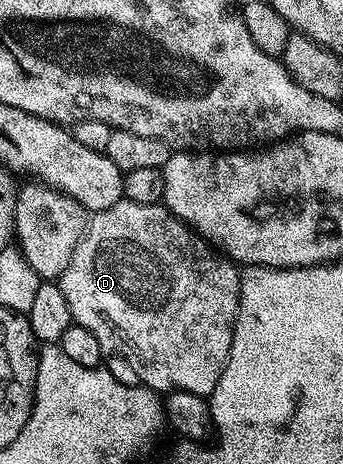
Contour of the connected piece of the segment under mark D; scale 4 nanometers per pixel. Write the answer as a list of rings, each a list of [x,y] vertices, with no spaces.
[[[121,199],[113,206],[109,206],[109,210],[101,210],[88,219],[85,234],[73,254],[73,262],[69,262],[69,270],[65,270],[65,274],[59,276],[57,283],[61,294],[65,294],[65,302],[69,302],[69,314],[72,321],[85,326],[85,330],[89,330],[89,334],[93,334],[93,338],[97,338],[97,342],[101,342],[101,350],[104,354],[116,352],[117,355],[124,356],[135,367],[134,379],[144,388],[151,388],[160,394],[188,392],[207,398],[217,386],[221,374],[227,369],[235,319],[239,313],[240,279],[240,269],[228,257],[220,254],[203,237],[191,231],[162,203],[142,204]]]

